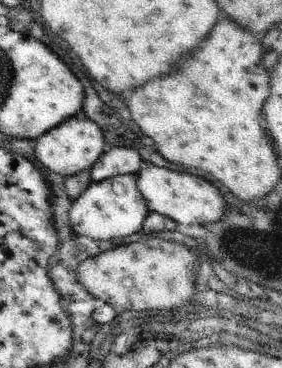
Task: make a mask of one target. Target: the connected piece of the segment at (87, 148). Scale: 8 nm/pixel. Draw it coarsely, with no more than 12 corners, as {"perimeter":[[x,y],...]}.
{"perimeter":[[78,116],[36,140],[35,157],[71,177],[101,157],[101,128]]}

